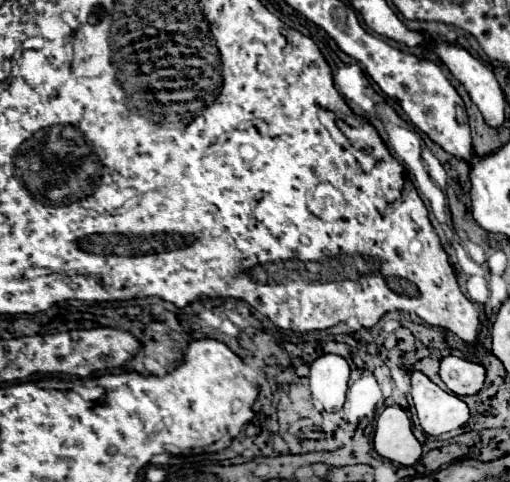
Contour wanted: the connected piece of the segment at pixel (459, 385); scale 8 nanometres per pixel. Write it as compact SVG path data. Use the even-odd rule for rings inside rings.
M443 357L439 375L449 391L455 395L475 395L483 387L485 381L485 367L473 361L465 361L459 357ZM477 379L477 381L469 381Z

